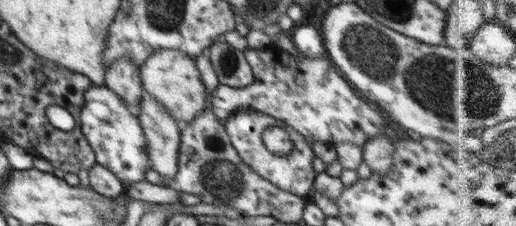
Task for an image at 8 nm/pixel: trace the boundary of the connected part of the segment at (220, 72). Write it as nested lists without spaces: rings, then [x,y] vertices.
[[[216,42],[207,52],[220,84],[243,88],[255,80],[252,68],[242,50],[231,47],[228,43]]]

